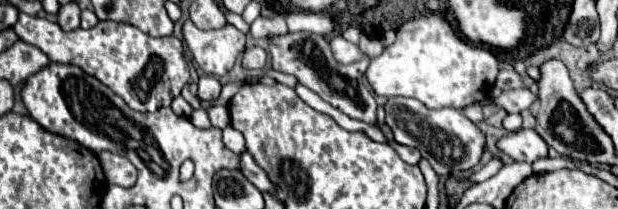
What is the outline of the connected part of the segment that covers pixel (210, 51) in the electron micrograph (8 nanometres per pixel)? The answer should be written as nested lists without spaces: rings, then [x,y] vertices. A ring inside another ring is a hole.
[[[192,21],[184,23],[184,41],[188,43],[194,61],[210,75],[226,75],[236,57],[246,49],[246,35],[234,25],[224,29],[202,31]]]

